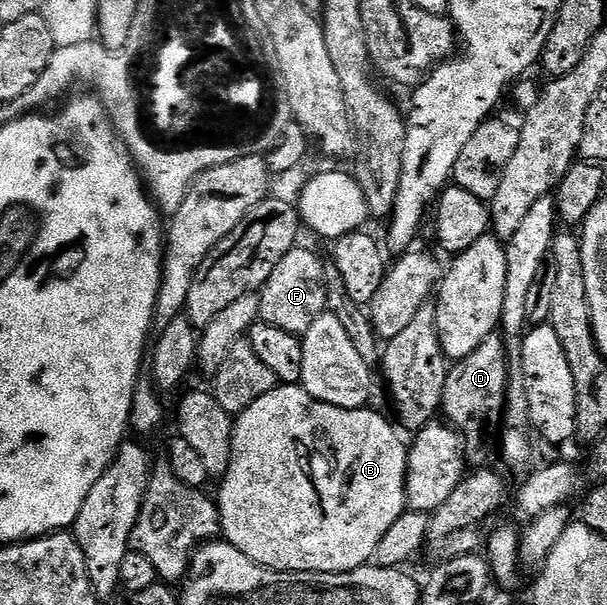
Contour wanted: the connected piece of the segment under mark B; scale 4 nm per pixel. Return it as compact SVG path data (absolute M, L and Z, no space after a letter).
M276 385L268 393L256 397L252 405L237 412L231 433L230 464L225 475L221 476L222 488L219 489L218 495L216 494L218 515L222 519L221 534L225 542L240 549L240 553L244 553L261 567L271 567L274 571L340 573L367 566L374 559L374 551L380 545L384 533L392 529L392 521L396 521L396 517L400 517L403 511L407 510L406 463L410 459L407 440L402 440L403 432L393 422L390 424L380 412L370 410L369 406L344 409L336 405L328 405L312 397L301 385Z

